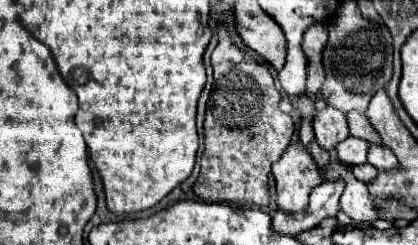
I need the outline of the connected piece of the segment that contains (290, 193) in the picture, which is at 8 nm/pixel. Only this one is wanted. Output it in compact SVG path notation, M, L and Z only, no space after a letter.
M294 142L286 148L282 158L272 166L272 176L274 176L274 182L276 182L276 206L286 214L306 210L308 196L310 196L312 188L316 188L322 182L322 176L318 172L316 162L312 160L310 152L300 142Z

